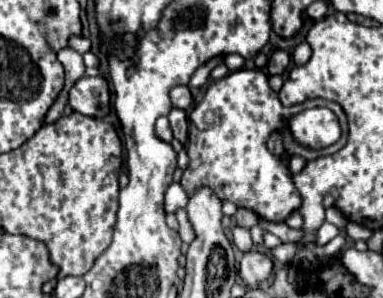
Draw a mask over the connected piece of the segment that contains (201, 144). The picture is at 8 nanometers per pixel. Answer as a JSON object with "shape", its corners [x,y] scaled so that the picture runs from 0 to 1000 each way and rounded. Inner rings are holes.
{"shape":[[[621,232],[595,245],[585,265],[559,272],[527,346],[507,359],[491,386],[491,527],[496,547],[475,587],[475,628],[491,654],[501,654],[517,628],[543,621],[580,674],[606,674],[616,695],[658,701],[674,728],[695,742],[747,742],[752,721],[789,688],[789,661],[762,607],[757,581],[757,527],[752,520],[789,520],[794,534],[830,534],[846,520],[867,520],[888,507],[909,473],[909,406],[893,359],[872,339],[851,332],[809,332],[762,359],[742,359],[726,319],[705,299],[700,258],[679,232]],[[809,359],[856,359],[888,406],[893,460],[836,507],[794,500],[768,480],[768,466],[742,446],[747,520],[721,527],[695,500],[695,473],[715,433],[736,433],[773,372],[794,372]],[[533,379],[559,379],[559,413],[533,406]]]}

